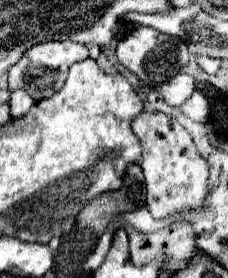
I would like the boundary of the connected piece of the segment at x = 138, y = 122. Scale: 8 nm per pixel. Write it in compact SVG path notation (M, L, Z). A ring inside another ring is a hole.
M141 113L133 123L143 143L141 169L147 175L147 207L155 219L165 219L187 209L199 209L211 193L209 163L197 151L191 133L165 113Z

